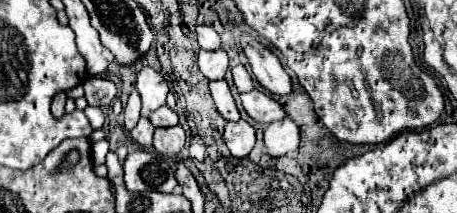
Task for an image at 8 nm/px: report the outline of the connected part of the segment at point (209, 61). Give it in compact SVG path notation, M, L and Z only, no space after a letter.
M201 50L199 52L199 70L209 80L225 78L225 72L227 72L227 54L225 54L225 50L215 50L215 52Z

